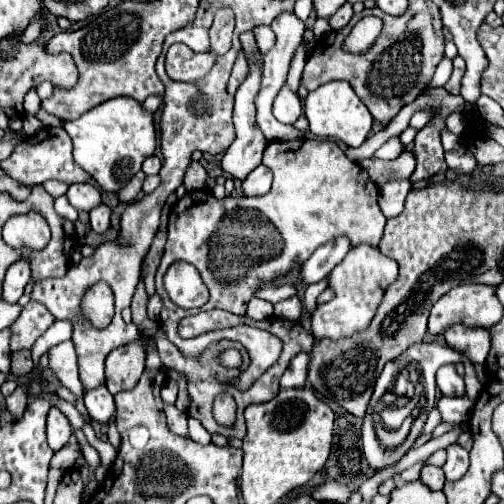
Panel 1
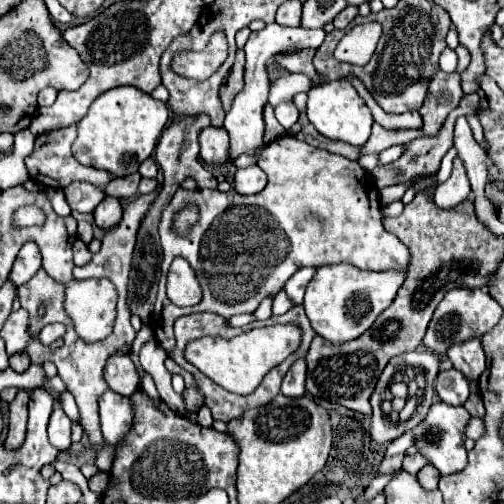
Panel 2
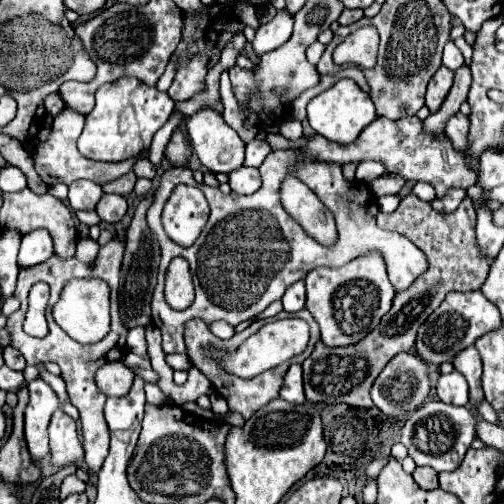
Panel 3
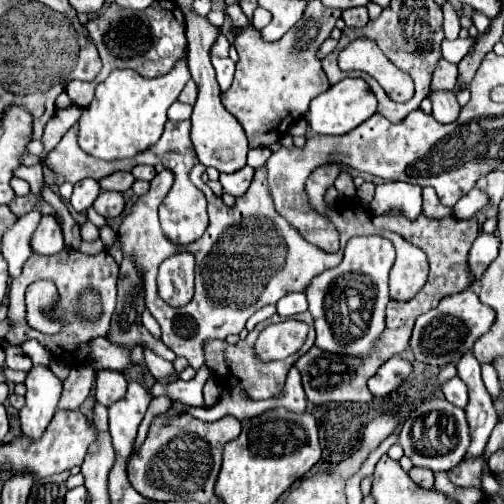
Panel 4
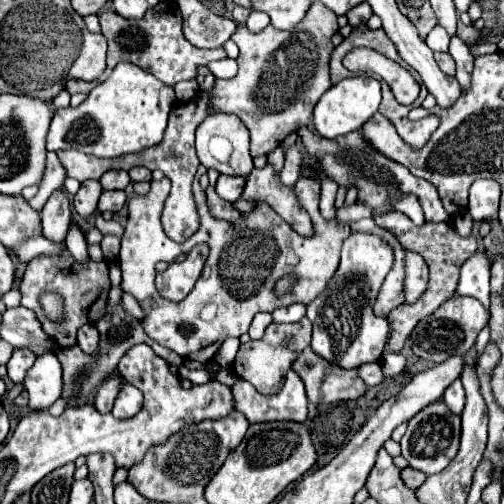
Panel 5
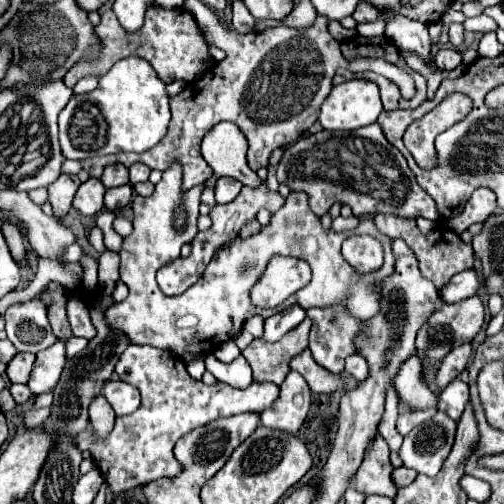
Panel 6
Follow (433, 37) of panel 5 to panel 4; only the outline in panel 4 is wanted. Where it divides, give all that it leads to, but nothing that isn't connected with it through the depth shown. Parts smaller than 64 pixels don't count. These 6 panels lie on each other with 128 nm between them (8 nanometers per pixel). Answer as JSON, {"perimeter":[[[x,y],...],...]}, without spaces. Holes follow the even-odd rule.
{"perimeter":[[[467,37],[465,39],[456,38],[456,40],[444,40],[442,42],[442,56],[452,62],[452,64],[458,64],[462,60],[462,56],[468,54],[468,50],[472,48],[472,44],[476,41],[476,38]]]}

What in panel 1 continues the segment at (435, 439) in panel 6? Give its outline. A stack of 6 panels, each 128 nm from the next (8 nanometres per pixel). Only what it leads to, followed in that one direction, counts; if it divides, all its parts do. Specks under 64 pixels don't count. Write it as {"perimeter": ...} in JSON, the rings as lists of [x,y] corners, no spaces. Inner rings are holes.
{"perimeter":[[[442,396],[436,406],[442,414],[442,422],[460,424],[468,420],[474,402],[468,396]],[[458,444],[448,446],[448,460],[444,464],[446,480],[450,482],[460,480],[466,474],[466,470],[468,470],[468,450]]]}

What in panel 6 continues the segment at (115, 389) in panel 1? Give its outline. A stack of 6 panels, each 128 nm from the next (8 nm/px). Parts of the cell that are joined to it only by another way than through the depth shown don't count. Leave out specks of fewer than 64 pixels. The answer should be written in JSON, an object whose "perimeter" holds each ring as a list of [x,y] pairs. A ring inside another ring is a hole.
{"perimeter":[[[98,396],[96,400],[92,400],[90,422],[92,422],[98,436],[106,436],[112,430],[114,418],[116,418],[116,414],[112,412],[112,406],[108,404],[108,400],[104,396]]]}

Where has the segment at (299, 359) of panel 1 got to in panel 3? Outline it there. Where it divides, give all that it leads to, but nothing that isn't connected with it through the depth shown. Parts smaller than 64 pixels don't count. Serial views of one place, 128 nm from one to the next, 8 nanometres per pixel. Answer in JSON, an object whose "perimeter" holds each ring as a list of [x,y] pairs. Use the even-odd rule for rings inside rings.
{"perimeter":[[[292,364],[284,376],[284,386],[280,390],[280,396],[290,404],[304,404],[304,388],[302,388],[302,366]]]}

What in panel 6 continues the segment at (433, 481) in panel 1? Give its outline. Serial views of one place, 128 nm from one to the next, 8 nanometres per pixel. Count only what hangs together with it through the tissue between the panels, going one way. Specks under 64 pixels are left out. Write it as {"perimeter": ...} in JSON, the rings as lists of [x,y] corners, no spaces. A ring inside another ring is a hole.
{"perimeter":[[[402,466],[402,468],[396,468],[396,470],[392,472],[392,480],[396,482],[396,486],[398,486],[398,488],[412,484],[416,476],[418,476],[418,472],[416,472],[416,470],[408,470],[408,468],[404,468],[404,466]]]}

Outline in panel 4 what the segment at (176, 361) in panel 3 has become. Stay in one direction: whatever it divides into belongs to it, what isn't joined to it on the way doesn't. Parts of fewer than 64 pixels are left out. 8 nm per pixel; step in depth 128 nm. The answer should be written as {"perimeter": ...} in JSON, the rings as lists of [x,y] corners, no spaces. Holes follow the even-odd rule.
{"perimeter":[[[124,256],[122,264],[120,264],[120,276],[118,276],[118,302],[116,302],[116,310],[114,310],[114,316],[112,316],[112,330],[110,330],[110,340],[112,342],[118,342],[118,344],[124,344],[124,346],[134,346],[138,340],[142,340],[148,348],[152,348],[160,358],[168,360],[168,362],[174,362],[176,360],[176,354],[160,342],[156,338],[150,336],[150,332],[142,326],[142,320],[140,320],[140,314],[144,312],[146,304],[144,304],[144,294],[142,294],[142,274],[140,270],[136,268],[134,260],[130,256]]]}

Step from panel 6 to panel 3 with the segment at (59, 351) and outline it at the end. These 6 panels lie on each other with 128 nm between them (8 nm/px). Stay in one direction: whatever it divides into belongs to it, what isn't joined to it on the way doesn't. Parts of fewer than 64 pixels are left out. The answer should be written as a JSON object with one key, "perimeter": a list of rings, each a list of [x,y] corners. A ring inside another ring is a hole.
{"perimeter":[[[34,380],[28,384],[30,402],[26,406],[26,442],[32,460],[42,460],[48,456],[48,422],[54,410],[60,406],[54,390],[44,380]]]}

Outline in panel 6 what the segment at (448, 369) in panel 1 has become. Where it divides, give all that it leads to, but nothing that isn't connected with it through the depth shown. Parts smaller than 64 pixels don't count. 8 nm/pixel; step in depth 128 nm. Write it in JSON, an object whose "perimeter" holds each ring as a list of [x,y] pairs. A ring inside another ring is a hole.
{"perimeter":[[[452,380],[442,392],[440,392],[440,400],[438,400],[438,408],[442,412],[446,412],[452,420],[460,420],[464,408],[468,402],[468,384],[464,384],[462,380]]]}

